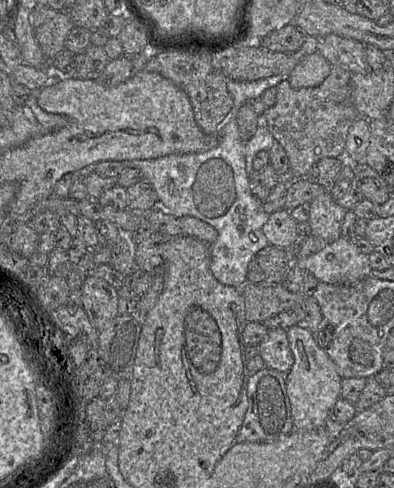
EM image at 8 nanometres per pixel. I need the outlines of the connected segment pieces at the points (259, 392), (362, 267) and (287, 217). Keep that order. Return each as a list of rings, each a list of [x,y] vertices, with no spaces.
[[[265,367],[248,377],[248,408],[236,435],[236,442],[273,442],[294,431],[285,375]]]
[[[342,236],[303,260],[303,268],[318,281],[336,285],[354,284],[372,271],[368,255]]]
[[[278,210],[270,214],[262,231],[270,245],[288,250],[297,240],[297,222],[287,210]]]

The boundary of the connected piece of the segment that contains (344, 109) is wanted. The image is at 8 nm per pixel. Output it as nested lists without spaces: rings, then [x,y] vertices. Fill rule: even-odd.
[[[332,66],[330,74],[317,87],[294,89],[288,79],[282,80],[277,86],[276,102],[262,116],[272,136],[287,153],[290,163],[290,176],[306,178],[312,167],[323,158],[343,158],[346,140],[353,123],[358,119],[357,111],[351,100],[352,73],[342,67]]]

